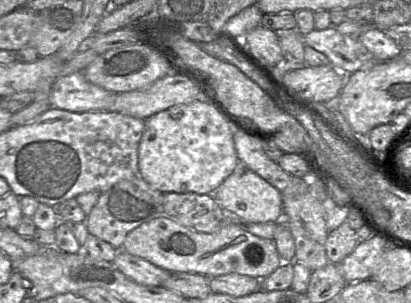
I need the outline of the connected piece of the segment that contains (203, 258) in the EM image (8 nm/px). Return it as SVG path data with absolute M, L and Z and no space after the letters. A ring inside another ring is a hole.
M166 216L145 222L130 231L126 235L121 249L133 256L143 258L169 273L187 272L204 275L209 278L236 273L261 280L282 264L282 259L274 240L253 235L245 229L244 224L226 224L214 233L203 233L184 227Z

